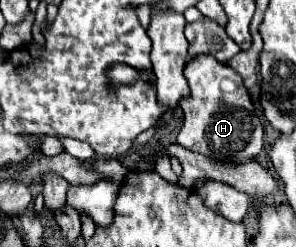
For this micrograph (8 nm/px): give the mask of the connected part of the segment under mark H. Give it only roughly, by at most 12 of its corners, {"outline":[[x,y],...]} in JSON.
{"outline":[[201,56],[185,66],[177,144],[249,162],[263,124],[237,72]]}

